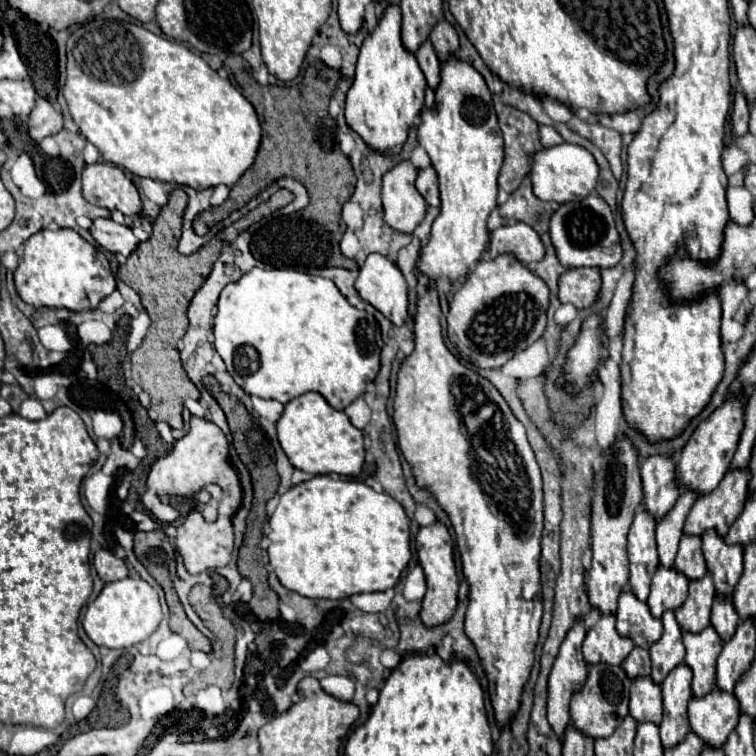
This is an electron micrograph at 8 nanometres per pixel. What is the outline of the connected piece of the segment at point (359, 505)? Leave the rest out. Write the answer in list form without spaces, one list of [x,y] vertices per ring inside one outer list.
[[[325,474],[293,486],[279,498],[271,516],[269,562],[287,590],[307,598],[349,598],[359,592],[385,592],[393,588],[411,558],[409,518],[403,506],[385,492],[375,492],[363,482],[339,480]]]

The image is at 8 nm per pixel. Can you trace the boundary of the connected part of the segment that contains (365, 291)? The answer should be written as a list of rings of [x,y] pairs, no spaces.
[[[369,254],[355,290],[363,300],[385,314],[395,326],[401,326],[407,318],[407,282],[395,262],[383,254]]]

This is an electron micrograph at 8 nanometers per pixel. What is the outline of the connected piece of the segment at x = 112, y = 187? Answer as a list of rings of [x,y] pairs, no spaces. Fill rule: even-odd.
[[[107,162],[85,166],[83,196],[95,206],[119,210],[125,216],[133,216],[143,210],[137,186],[123,174],[121,168]]]

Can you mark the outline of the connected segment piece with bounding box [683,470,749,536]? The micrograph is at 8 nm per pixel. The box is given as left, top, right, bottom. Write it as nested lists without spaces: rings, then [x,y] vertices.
[[[747,470],[727,472],[711,494],[697,498],[685,520],[683,532],[689,536],[701,536],[707,530],[715,530],[719,536],[725,536],[747,502],[747,486]]]

